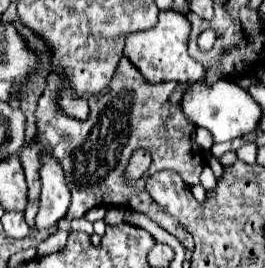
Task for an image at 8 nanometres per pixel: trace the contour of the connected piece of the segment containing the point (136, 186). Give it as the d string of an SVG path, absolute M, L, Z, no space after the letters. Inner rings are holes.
M122 57L120 59L120 65L118 65L118 69L116 69L116 73L114 73L114 77L112 77L112 81L108 83L108 87L104 87L100 93L92 93L86 101L88 101L88 105L90 105L90 115L88 115L88 119L86 121L80 121L80 119L76 119L76 117L70 117L70 115L66 115L62 109L60 109L60 105L58 105L58 95L62 95L62 91L66 89L66 83L68 83L68 79L64 77L64 71L62 69L54 69L54 73L50 73L48 75L48 79L46 79L46 89L44 89L44 93L42 93L42 97L40 97L40 101L38 101L38 107L36 107L36 137L32 139L32 143L20 153L20 163L22 163L22 167L24 167L24 173L26 173L26 183L28 183L28 207L26 207L26 211L24 211L24 217L26 217L26 223L32 227L34 225L34 217L36 217L36 211L38 211L38 201L40 201L40 165L42 165L42 153L50 153L52 157L56 157L56 161L60 161L60 165L62 165L62 169L64 169L64 177L66 177L66 185L68 185L68 189L70 189L70 197L72 197L72 203L70 203L70 207L68 207L68 213L66 213L66 219L80 219L80 217L84 217L84 213L88 211L88 209L92 209L92 207L96 207L96 205L120 205L120 207L128 207L128 209L134 209L134 211L142 211L142 213L146 213L152 221L156 221L162 229L166 229L168 233L172 233L186 249L194 249L194 237L172 217L172 215L168 215L166 211L162 211L160 209L160 205L156 205L156 203L152 203L152 197L146 193L146 189L144 189L144 181L146 181L146 177L150 175L150 173L154 173L154 171L162 171L162 169L172 169L172 171L176 171L180 177L182 177L182 181L186 183L186 185L196 185L198 183L198 177L200 177L200 171L202 171L202 167L204 167L204 163L202 163L202 151L200 151L200 147L194 143L194 135L196 135L196 127L194 125L190 125L186 119L184 119L184 113L182 113L182 109L180 109L180 105L170 105L168 103L168 97L170 97L170 93L176 89L176 85L178 83L174 83L174 81L168 81L168 83L156 83L156 85L150 85L148 81L144 81L144 75L136 69L136 65L132 65L132 61L128 61L128 57ZM134 149L148 149L150 153L152 153L152 165L150 165L150 169L148 169L148 173L146 173L146 177L142 177L140 181L132 181L132 183L124 183L122 181L122 173L124 173L124 165L128 163L128 157L130 157L130 153L134 151Z

